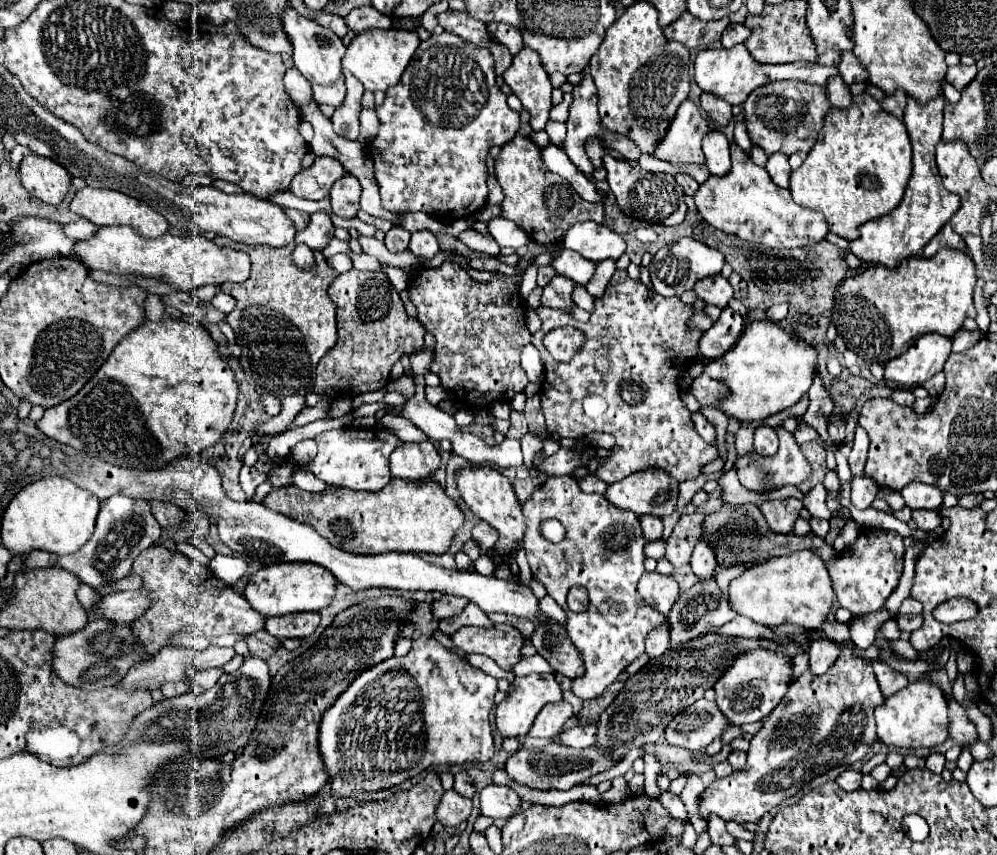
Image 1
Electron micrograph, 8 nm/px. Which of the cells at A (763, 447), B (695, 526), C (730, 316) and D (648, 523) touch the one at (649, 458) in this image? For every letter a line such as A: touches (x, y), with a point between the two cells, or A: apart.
A: apart
B: apart
C: touches (699, 347)
D: apart

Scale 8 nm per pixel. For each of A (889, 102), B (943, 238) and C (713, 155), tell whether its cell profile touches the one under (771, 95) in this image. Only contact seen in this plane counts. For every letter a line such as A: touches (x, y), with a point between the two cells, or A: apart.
A: apart
B: apart
C: apart

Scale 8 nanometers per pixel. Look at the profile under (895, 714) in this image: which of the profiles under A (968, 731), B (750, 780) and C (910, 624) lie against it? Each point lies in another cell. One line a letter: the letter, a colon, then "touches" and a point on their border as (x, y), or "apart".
A: touches (949, 716)
B: touches (875, 720)
C: apart

